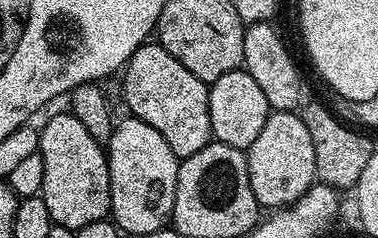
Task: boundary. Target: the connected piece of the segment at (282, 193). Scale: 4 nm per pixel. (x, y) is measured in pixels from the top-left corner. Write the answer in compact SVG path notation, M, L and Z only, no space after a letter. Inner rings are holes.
M272 111L265 121L265 129L261 129L257 141L253 141L253 145L247 148L245 154L249 185L253 185L253 193L260 208L289 207L316 182L313 140L309 137L309 129L305 129L302 114L295 111Z

